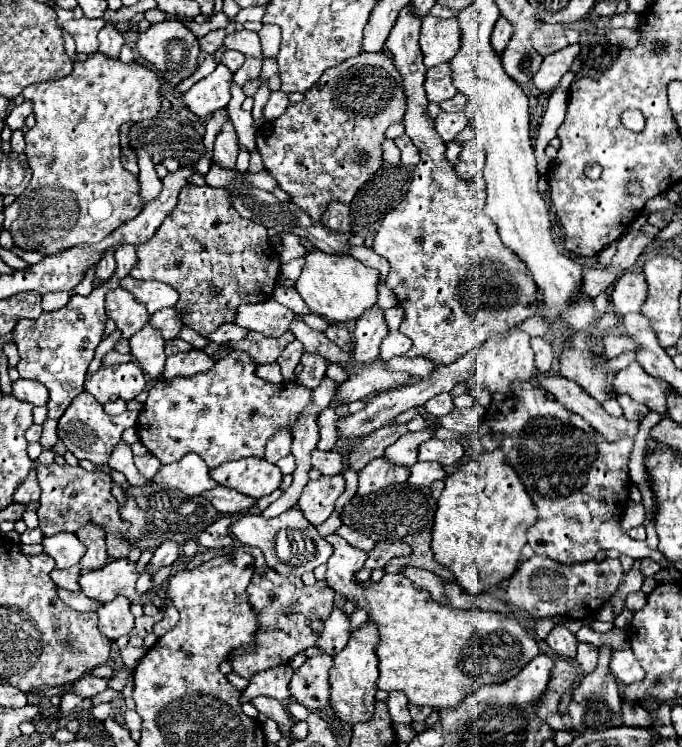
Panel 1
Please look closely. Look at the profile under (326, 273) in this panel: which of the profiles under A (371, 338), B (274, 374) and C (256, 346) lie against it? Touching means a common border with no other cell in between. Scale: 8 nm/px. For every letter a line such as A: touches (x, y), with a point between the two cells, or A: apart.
A: touches (367, 309)
B: apart
C: apart

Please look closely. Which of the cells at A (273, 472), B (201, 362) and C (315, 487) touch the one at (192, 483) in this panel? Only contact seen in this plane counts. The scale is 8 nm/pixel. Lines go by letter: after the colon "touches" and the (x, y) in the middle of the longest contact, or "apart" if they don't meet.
A: touches (212, 478)
B: apart
C: apart

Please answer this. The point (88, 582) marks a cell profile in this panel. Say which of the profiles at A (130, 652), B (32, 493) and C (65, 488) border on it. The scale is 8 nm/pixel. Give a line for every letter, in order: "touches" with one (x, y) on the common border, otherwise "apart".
A: apart
B: apart
C: touches (117, 559)

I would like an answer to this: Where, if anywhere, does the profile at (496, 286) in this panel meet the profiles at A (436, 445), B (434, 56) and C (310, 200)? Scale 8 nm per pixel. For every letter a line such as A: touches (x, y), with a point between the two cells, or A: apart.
A: apart
B: touches (420, 46)
C: touches (402, 87)

